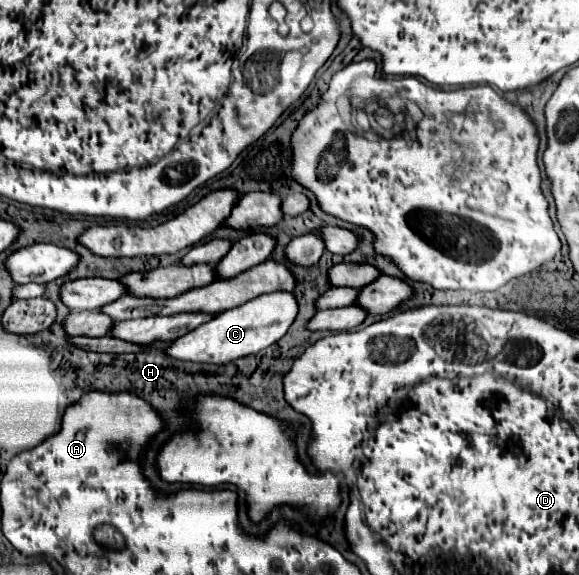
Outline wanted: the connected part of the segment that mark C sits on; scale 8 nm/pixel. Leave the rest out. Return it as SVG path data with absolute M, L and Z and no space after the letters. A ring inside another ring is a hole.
M276 291L272 295L260 295L260 299L252 299L240 307L234 307L232 311L224 311L222 315L216 315L216 319L210 319L208 323L202 323L200 327L172 341L164 353L168 357L194 363L230 363L274 345L294 323L296 315L298 303L292 293Z

